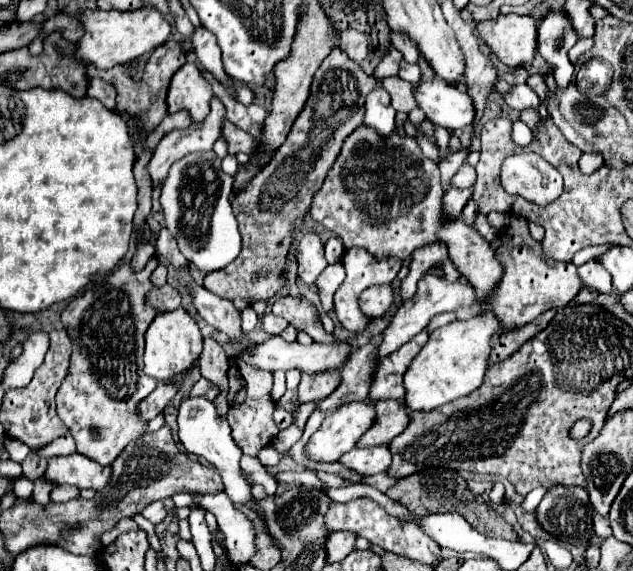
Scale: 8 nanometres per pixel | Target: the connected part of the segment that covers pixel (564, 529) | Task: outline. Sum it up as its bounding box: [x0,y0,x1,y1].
[536,487,594,547]

